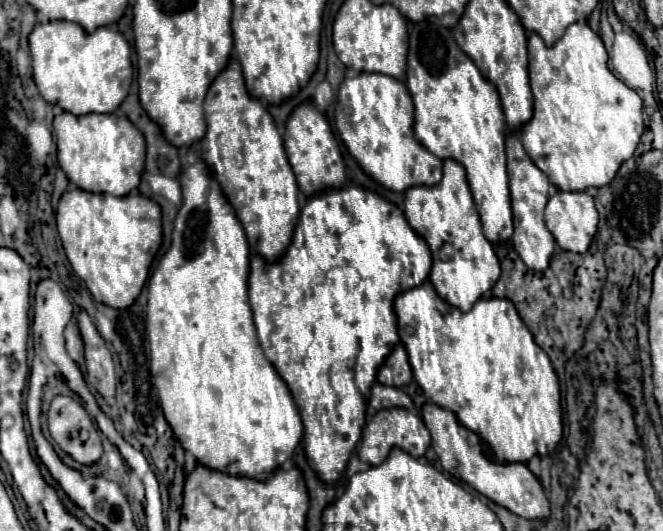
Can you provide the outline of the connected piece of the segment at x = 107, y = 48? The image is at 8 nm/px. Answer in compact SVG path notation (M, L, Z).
M67 20L37 24L29 36L29 48L33 56L33 78L41 96L65 112L75 116L115 112L129 92L133 78L131 50L123 34L111 26L87 34L79 24Z

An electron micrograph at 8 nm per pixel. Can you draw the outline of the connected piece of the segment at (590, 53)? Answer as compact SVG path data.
M585 20L571 24L551 48L547 48L537 34L529 34L527 48L535 114L519 132L525 152L533 164L549 176L549 182L563 192L583 192L587 188L607 186L615 178L619 166L633 156L641 140L645 124L639 94L613 76L607 66L607 50Z

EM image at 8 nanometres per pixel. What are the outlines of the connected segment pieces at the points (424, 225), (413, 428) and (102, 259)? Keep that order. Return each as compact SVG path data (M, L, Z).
M445 160L443 162L443 180L435 186L415 186L405 192L405 218L409 226L429 244L431 256L433 256L433 268L431 268L431 284L435 286L437 294L451 306L459 308L461 312L469 312L473 304L493 288L497 282L501 270L499 270L499 260L493 252L493 246L489 240L483 236L479 214L465 178L465 170L459 162L455 160Z
M405 408L379 410L363 430L363 438L361 438L361 444L359 444L359 460L367 462L371 466L377 466L387 458L387 454L393 446L409 452L413 458L421 458L425 454L429 442L431 442L429 430L425 428L423 420L417 414L413 414Z
M69 188L57 208L57 230L65 248L65 254L75 270L75 274L87 284L93 298L101 304L107 304L111 308L123 310L129 308L137 296L143 290L143 284L149 278L151 264L157 256L157 250L163 240L163 228L161 228L161 208L141 196L139 192L131 192L123 198L111 196L111 194L93 194L79 188Z

